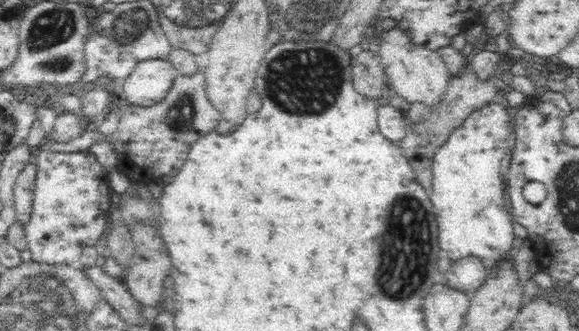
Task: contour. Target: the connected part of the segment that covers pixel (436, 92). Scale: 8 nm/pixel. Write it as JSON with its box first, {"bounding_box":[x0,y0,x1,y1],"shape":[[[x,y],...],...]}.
{"bounding_box":[379,25,452,108],"shape":[[[397,25],[381,35],[379,57],[382,59],[386,83],[410,104],[423,103],[431,108],[438,107],[444,91],[450,85],[452,78],[436,50],[416,45]]]}

